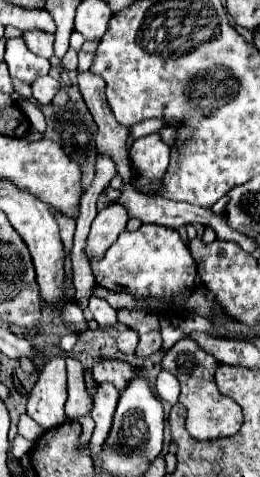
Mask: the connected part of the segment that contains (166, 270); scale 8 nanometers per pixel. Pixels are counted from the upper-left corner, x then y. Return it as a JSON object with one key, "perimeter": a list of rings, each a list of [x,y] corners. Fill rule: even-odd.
{"perimeter":[[[143,224],[135,232],[123,232],[117,242],[105,252],[103,260],[91,262],[93,276],[99,286],[135,296],[157,296],[171,302],[183,302],[195,288],[197,264],[177,234],[167,226]]]}

